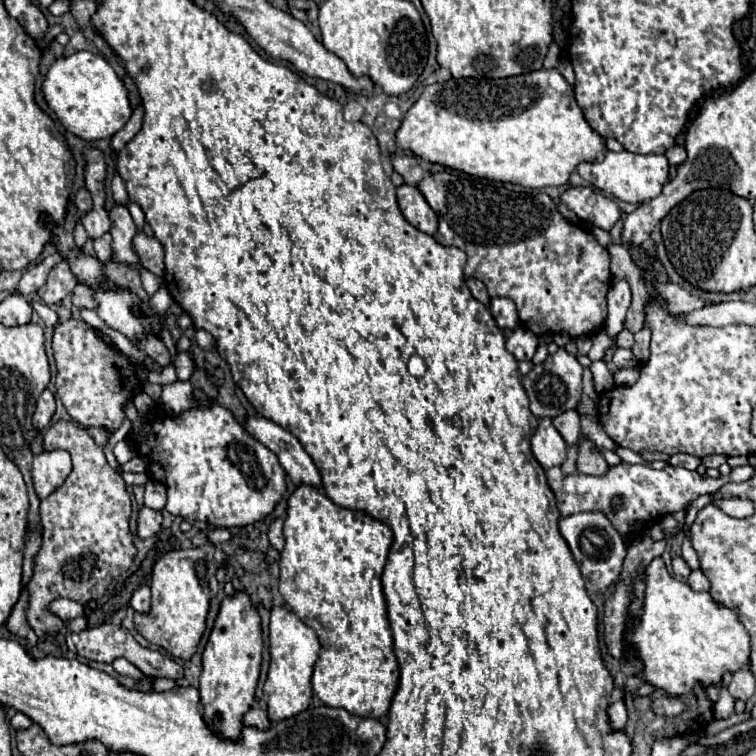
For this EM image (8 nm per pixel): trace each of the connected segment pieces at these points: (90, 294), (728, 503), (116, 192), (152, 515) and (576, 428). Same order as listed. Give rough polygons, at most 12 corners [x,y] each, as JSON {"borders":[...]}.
{"borders":[[[76,285],[72,303],[78,309],[96,311],[94,291],[88,285]],[[702,495],[694,500],[683,528],[690,530],[698,511],[720,507],[726,515],[746,519],[754,503],[742,497]],[[116,173],[112,179],[114,201],[126,205],[128,193]],[[140,509],[138,537],[148,539],[160,531],[160,511]],[[564,411],[552,425],[568,445],[580,437],[578,411]]]}

